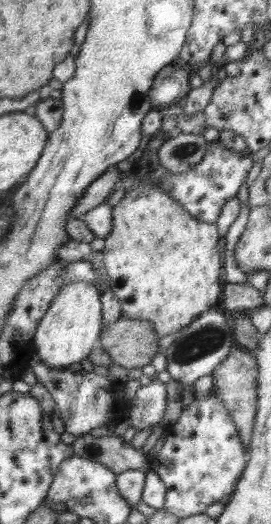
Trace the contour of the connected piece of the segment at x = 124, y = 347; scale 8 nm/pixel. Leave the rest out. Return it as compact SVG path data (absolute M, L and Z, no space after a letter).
M125 316L115 324L103 327L100 334L101 348L109 354L111 362L136 372L162 351L157 345L158 340L152 322Z

